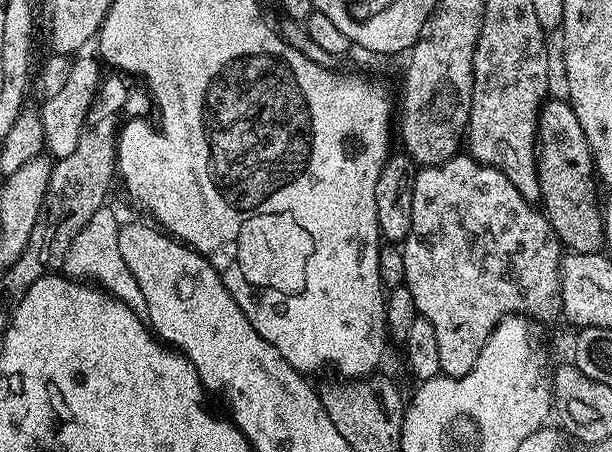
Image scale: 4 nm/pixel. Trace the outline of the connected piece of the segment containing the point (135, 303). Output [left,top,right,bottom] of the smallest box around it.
[65,207,148,315]

